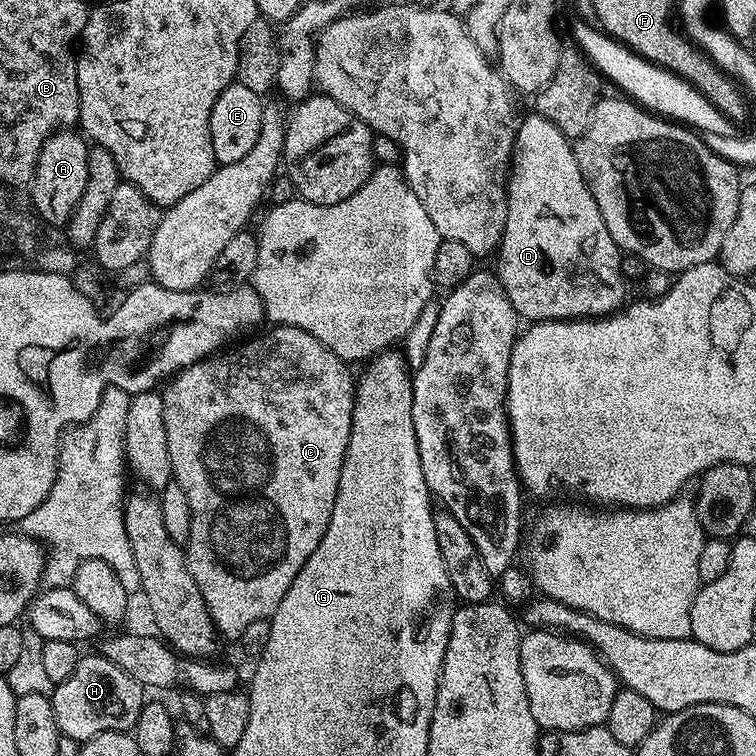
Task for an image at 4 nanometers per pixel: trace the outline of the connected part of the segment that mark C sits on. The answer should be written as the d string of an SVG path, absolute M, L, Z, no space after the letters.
M272 326L269 329L269 332L261 331L227 350L221 350L207 356L205 360L194 362L189 368L184 368L171 377L162 388L164 397L162 414L166 422L166 446L170 450L172 479L178 486L182 486L182 491L190 502L192 521L190 538L186 545L188 569L194 582L198 582L198 590L202 590L206 610L210 610L210 618L217 633L223 639L225 636L232 642L239 641L240 635L250 622L256 622L258 619L268 620L272 617L274 610L278 610L278 602L286 598L290 582L298 578L298 570L306 566L306 558L310 558L310 554L314 554L314 546L322 542L322 534L326 534L326 526L330 526L330 514L334 510L338 478L342 474L344 451L350 442L352 411L356 401L354 372L352 376L351 370L348 369L351 367L340 360L338 354L334 354L322 342L318 342L318 338L306 334L306 330L283 326Z

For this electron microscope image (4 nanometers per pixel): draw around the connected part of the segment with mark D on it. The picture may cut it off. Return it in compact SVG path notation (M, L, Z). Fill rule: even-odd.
M531 115L519 121L512 147L506 226L498 249L499 280L518 316L528 322L610 316L625 303L626 281L620 269L620 247L610 238L610 230L606 230L606 222L602 222L602 210L598 210L598 202L594 194L590 194L586 178L582 178L573 141L564 136L550 118Z

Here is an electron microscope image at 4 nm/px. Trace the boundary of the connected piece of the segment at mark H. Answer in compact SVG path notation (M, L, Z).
M84 654L78 666L74 666L74 674L70 674L66 682L55 685L50 699L54 706L54 718L58 718L61 737L83 742L98 734L135 729L138 714L146 703L146 689L130 678L122 666L114 666L114 662L105 656Z

